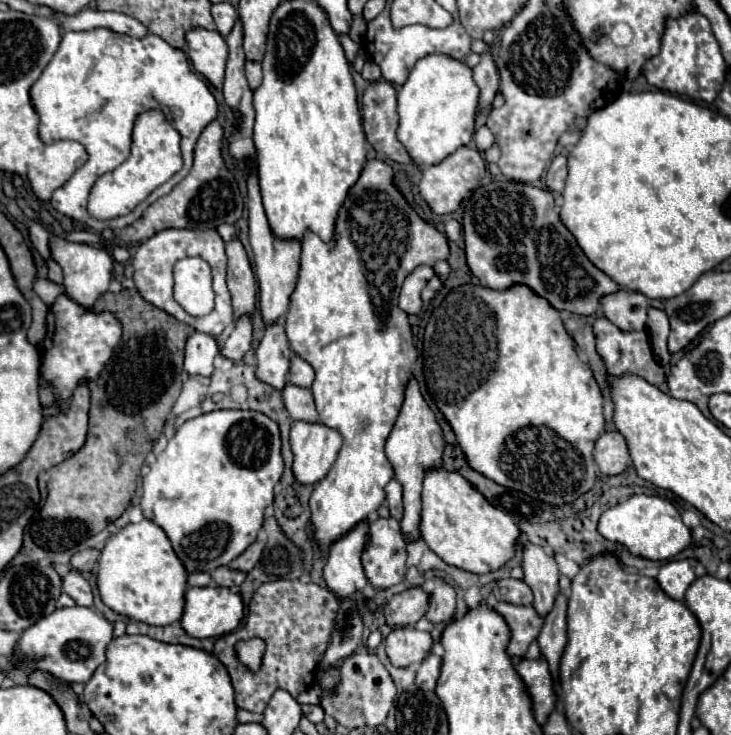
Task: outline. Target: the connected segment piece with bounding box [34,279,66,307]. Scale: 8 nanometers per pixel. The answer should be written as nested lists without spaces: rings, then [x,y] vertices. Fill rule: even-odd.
[[[36,279],[36,283],[34,283],[34,291],[36,291],[38,297],[50,307],[50,305],[56,301],[56,297],[62,295],[66,289],[64,289],[62,285],[58,285],[58,283],[48,281],[48,279]]]

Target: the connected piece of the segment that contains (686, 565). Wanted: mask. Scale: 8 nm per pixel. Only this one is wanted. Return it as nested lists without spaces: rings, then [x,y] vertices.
[[[680,559],[680,561],[668,561],[666,565],[660,567],[658,573],[658,583],[660,587],[672,597],[682,601],[684,593],[688,589],[688,585],[696,579],[694,567],[696,567],[696,559]]]

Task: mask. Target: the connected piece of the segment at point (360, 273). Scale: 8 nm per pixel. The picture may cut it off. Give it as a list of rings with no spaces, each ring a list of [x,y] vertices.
[[[380,159],[366,161],[358,181],[350,187],[348,197],[338,211],[332,239],[326,243],[312,231],[306,231],[302,237],[300,271],[290,295],[284,327],[292,351],[308,361],[316,373],[312,393],[320,423],[336,427],[344,439],[338,459],[328,475],[314,485],[310,497],[316,539],[324,551],[328,551],[330,543],[348,533],[356,523],[374,515],[384,501],[384,487],[394,477],[392,465],[384,455],[384,445],[402,407],[404,387],[412,363],[416,361],[412,329],[408,315],[398,307],[398,293],[402,281],[414,267],[434,265],[440,259],[448,259],[448,255],[450,247],[446,235],[432,223],[426,223],[408,205],[406,197],[394,185],[394,169]]]

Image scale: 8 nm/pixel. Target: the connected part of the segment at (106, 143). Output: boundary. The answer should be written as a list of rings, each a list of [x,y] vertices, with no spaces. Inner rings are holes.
[[[106,27],[92,31],[66,31],[56,55],[46,65],[40,79],[32,85],[30,99],[40,117],[38,131],[44,143],[74,139],[80,141],[90,155],[86,165],[80,167],[58,191],[54,191],[50,201],[52,207],[98,233],[106,227],[118,231],[134,223],[140,219],[146,207],[170,193],[172,187],[188,175],[194,161],[194,147],[202,129],[218,115],[218,103],[214,95],[210,93],[206,81],[190,69],[182,49],[170,47],[164,39],[152,33],[144,39],[134,39]],[[144,109],[162,109],[170,123],[180,131],[184,167],[164,185],[160,185],[150,197],[146,197],[130,215],[112,221],[94,219],[88,213],[90,189],[100,175],[118,167],[129,157],[132,125],[136,115]]]

